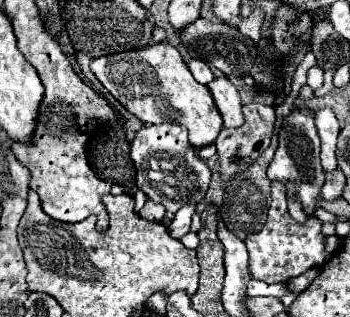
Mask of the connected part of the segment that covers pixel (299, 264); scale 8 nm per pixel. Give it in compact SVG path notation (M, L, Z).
M280 181L272 183L272 203L268 209L268 221L266 225L246 237L246 247L250 253L248 271L252 279L264 281L264 283L282 283L292 277L302 275L310 267L324 265L332 255L326 251L324 245L326 235L322 233L322 221L316 217L306 217L304 223L298 223L290 217L286 207L286 189Z

